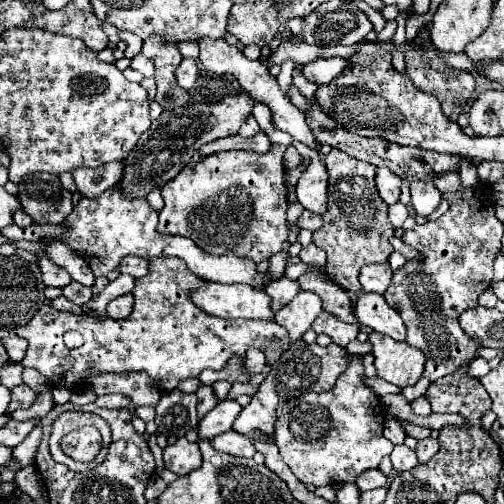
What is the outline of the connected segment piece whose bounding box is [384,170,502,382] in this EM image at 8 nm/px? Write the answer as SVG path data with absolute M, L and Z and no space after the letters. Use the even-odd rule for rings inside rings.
M458 170L444 172L434 178L434 186L450 208L434 222L418 224L406 230L402 242L414 248L422 260L408 260L400 270L394 270L392 284L384 292L386 302L402 316L408 328L406 342L426 354L424 378L440 380L478 356L478 342L466 338L458 316L478 306L478 294L490 288L494 258L500 250L502 222L494 216L494 198L490 184L478 182L464 186Z

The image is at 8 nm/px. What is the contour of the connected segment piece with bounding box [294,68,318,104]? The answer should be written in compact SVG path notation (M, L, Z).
M300 68L294 70L294 84L300 88L300 92L306 96L306 100L308 100L310 104L318 104L316 98L314 98L314 88L318 88L318 86L312 84L312 82L308 82L308 80L302 76L302 70L300 70Z

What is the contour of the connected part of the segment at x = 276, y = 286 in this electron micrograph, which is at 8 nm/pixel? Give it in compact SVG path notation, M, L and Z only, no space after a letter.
M280 278L280 280L274 280L270 286L266 286L264 288L266 290L266 294L270 294L270 298L272 298L272 302L274 302L274 308L282 308L282 306L286 306L296 294L298 294L298 290L300 290L300 286L294 282L294 280L290 280L290 278Z

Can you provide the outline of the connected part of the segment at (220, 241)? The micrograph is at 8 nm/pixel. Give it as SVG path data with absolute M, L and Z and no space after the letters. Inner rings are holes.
M273 144L266 154L256 152L218 152L202 158L200 162L186 164L182 172L162 186L164 208L160 210L158 232L162 234L178 234L190 236L202 250L210 254L242 254L252 258L254 262L268 260L272 254L282 252L282 244L288 240L286 226L286 172L284 172L284 150L286 146Z

